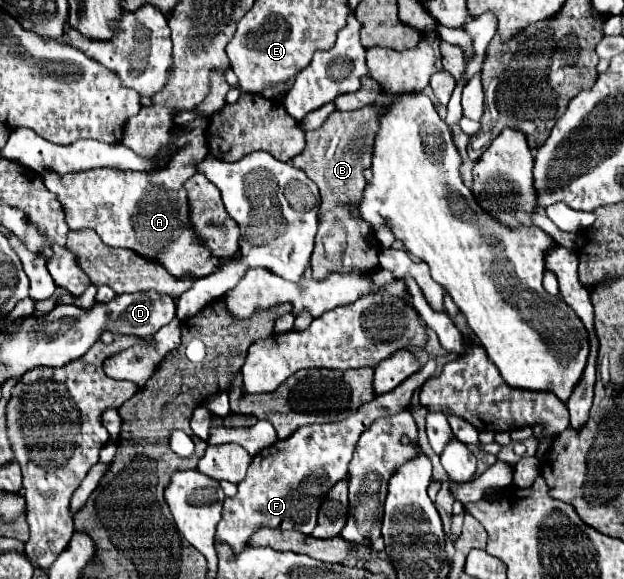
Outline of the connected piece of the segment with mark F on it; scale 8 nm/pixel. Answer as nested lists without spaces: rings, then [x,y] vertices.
[[[430,359],[420,373],[410,375],[396,389],[384,395],[376,395],[370,403],[360,405],[346,419],[338,423],[304,425],[298,431],[294,431],[292,437],[278,441],[278,443],[284,443],[284,447],[272,445],[260,451],[252,459],[246,477],[238,483],[236,497],[230,497],[224,501],[224,515],[222,515],[222,521],[218,523],[216,539],[220,543],[226,543],[236,555],[244,547],[248,547],[250,537],[260,527],[292,529],[292,531],[310,535],[316,527],[316,517],[318,517],[320,503],[324,501],[324,495],[328,495],[334,483],[338,483],[340,479],[346,479],[348,475],[348,463],[352,459],[352,453],[360,435],[376,419],[390,417],[406,409],[410,405],[412,393],[418,387],[422,387],[428,377],[432,377],[434,369],[436,369],[436,361]]]

